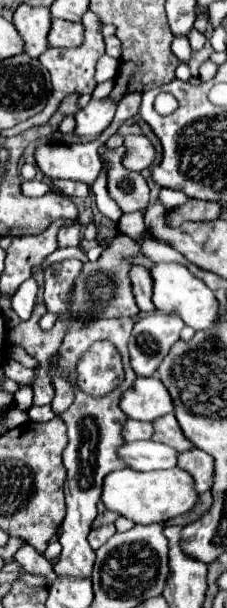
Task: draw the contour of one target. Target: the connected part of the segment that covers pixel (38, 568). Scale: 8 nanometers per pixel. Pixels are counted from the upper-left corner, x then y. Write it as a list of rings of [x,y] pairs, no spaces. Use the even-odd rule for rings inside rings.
[[[24,544],[18,552],[16,552],[16,562],[22,566],[24,572],[34,574],[34,576],[44,576],[46,578],[46,588],[50,588],[56,580],[56,574],[52,570],[52,564],[48,560],[44,560],[34,548],[30,548],[28,544]]]

